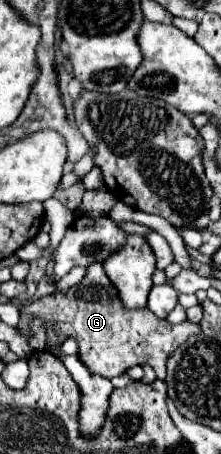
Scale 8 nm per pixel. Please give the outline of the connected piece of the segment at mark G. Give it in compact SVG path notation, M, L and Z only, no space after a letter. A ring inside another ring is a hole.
M94 263L94 267L88 267L84 279L78 285L74 285L70 291L62 295L56 295L56 293L46 295L34 301L32 305L24 307L18 329L26 335L30 335L30 329L28 329L30 315L44 317L48 325L48 345L56 341L62 343L66 337L74 337L80 345L82 363L92 373L100 373L108 379L124 375L134 365L142 365L142 367L150 365L156 371L156 377L164 379L166 377L166 359L170 357L170 353L182 341L186 341L188 335L198 333L196 323L184 321L180 325L170 325L168 321L154 317L150 309L126 311L122 303L118 303L118 295L112 289L112 283L104 273L102 263ZM134 329L136 329L136 339L134 339Z

